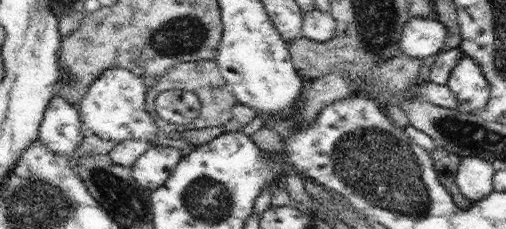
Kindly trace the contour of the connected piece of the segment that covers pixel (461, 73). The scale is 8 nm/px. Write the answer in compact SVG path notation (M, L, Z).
M464 56L455 64L447 87L456 96L461 107L483 112L490 96L490 87L481 66L471 56Z

